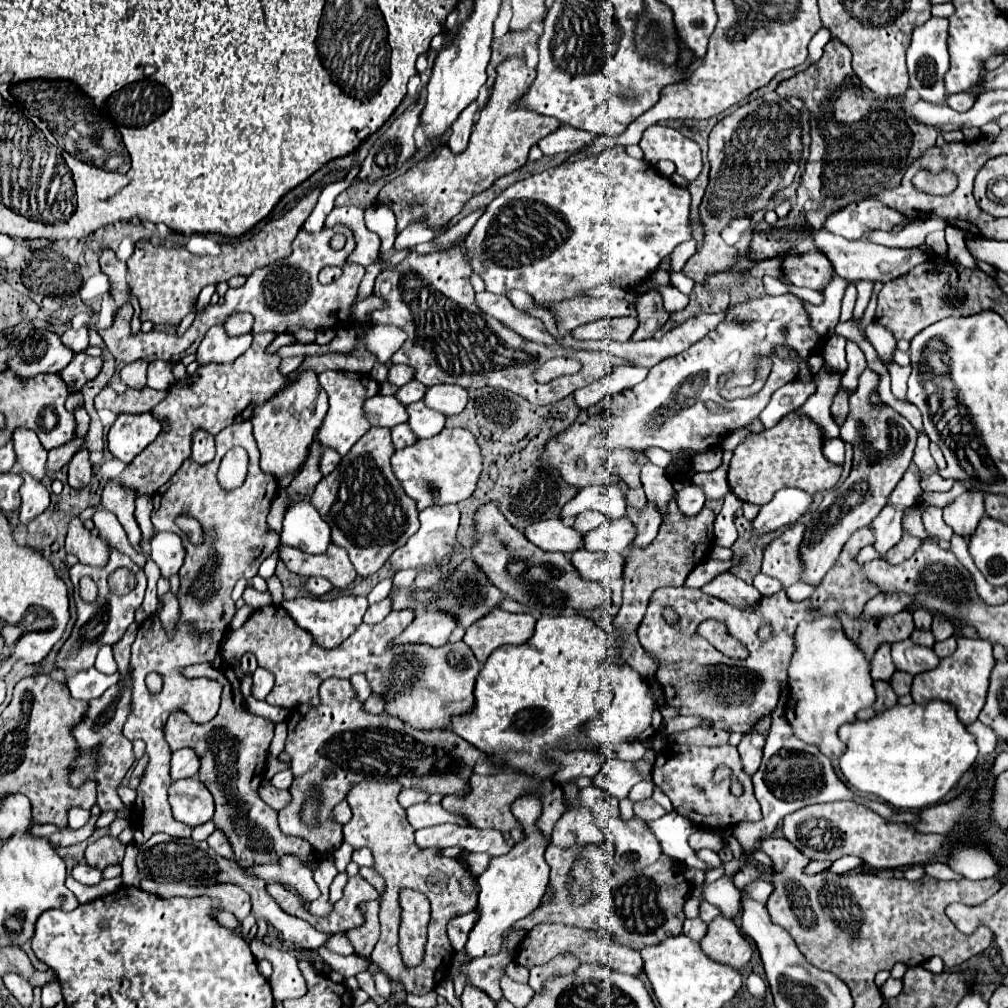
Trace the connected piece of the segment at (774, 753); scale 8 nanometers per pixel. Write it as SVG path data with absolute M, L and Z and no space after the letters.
M775 707L773 711L773 725L765 741L763 763L759 771L753 775L753 787L755 787L755 797L761 803L763 819L757 823L739 823L733 831L737 833L737 841L741 849L745 849L745 855L749 857L757 849L757 843L769 837L785 815L813 803L857 799L857 795L847 785L843 785L843 781L835 775L831 761L815 745L807 745L793 735L791 725L787 723L785 711L781 707Z

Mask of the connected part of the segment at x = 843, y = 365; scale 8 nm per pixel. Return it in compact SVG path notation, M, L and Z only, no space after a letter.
M833 335L827 339L825 343L825 361L831 369L839 369L839 371L845 371L847 369L847 361L845 361L845 345L847 345L847 339L841 337L841 335Z

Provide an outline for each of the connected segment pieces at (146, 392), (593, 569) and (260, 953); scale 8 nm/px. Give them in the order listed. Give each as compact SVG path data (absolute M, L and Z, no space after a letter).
M105 387L97 397L95 397L95 409L101 411L101 409L109 409L117 415L121 413L131 413L131 415L137 415L137 413L147 413L153 405L157 405L161 399L165 399L169 391L153 391L151 387L141 387L141 389L133 389L133 387L127 387L127 391L121 395L121 393L115 393L113 387Z
M575 551L571 555L573 567L577 567L579 575L583 579L596 581L603 587L607 587L612 592L613 610L617 610L622 605L623 592L623 565L625 559L619 553L591 553L591 551Z
M259 921L257 925L259 925L259 931L249 945L251 945L251 951L253 951L255 959L267 959L273 965L273 973L269 977L269 983L271 983L271 989L273 989L275 1003L281 1003L283 999L289 999L289 997L305 995L307 985L305 985L303 975L301 975L297 957L289 951L265 945L263 937L267 933L267 923Z

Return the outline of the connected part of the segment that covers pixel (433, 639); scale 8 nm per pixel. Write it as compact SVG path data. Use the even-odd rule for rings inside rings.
M423 611L395 639L395 643L427 643L439 647L447 643L455 627L457 627L457 619L453 619L453 615L445 615L443 611Z

